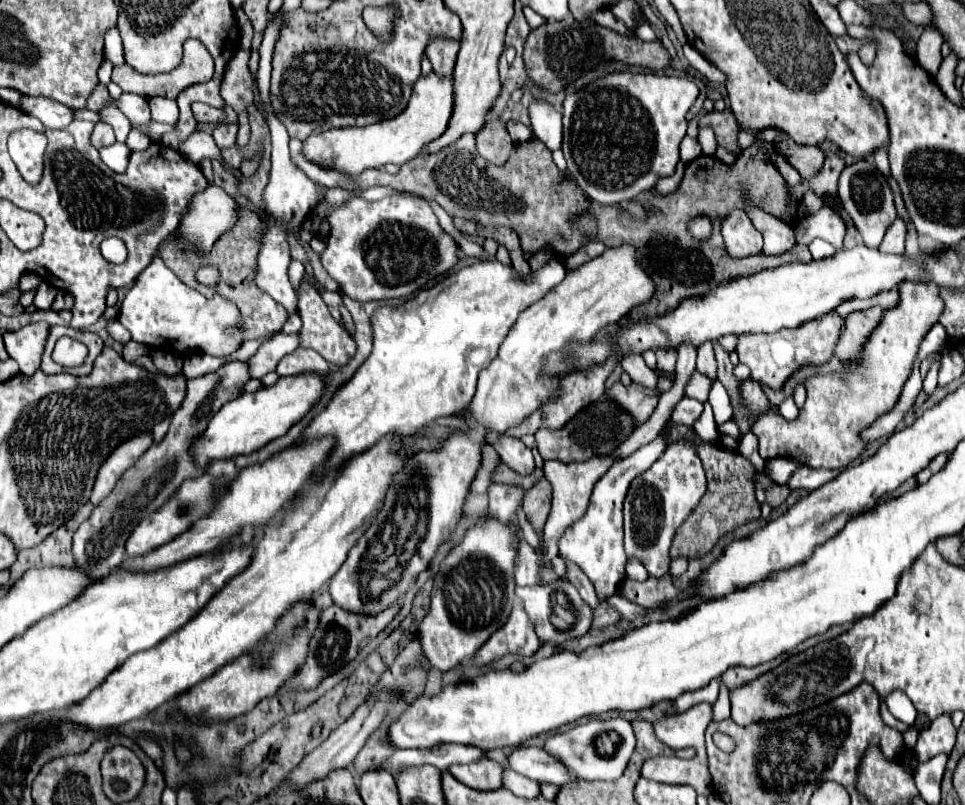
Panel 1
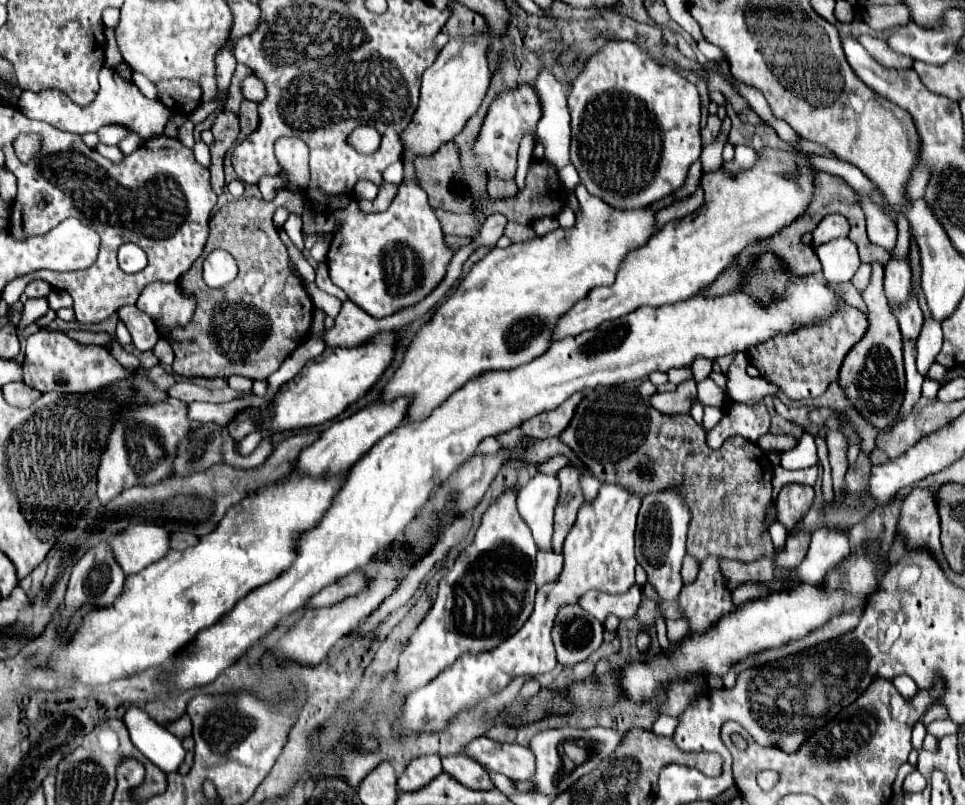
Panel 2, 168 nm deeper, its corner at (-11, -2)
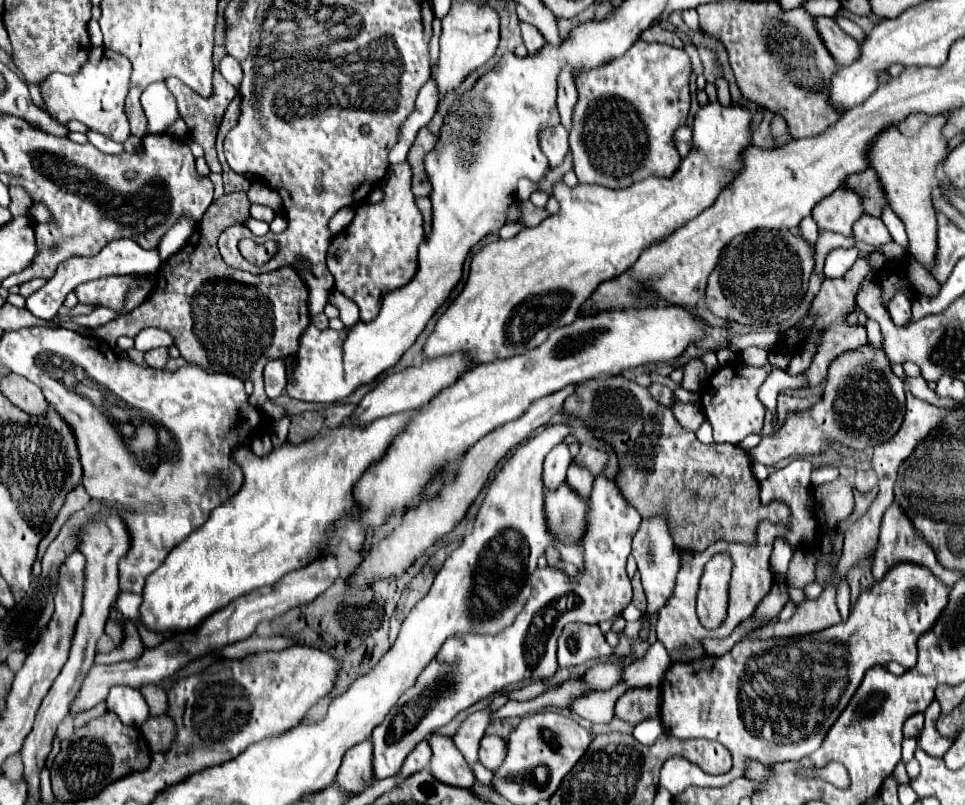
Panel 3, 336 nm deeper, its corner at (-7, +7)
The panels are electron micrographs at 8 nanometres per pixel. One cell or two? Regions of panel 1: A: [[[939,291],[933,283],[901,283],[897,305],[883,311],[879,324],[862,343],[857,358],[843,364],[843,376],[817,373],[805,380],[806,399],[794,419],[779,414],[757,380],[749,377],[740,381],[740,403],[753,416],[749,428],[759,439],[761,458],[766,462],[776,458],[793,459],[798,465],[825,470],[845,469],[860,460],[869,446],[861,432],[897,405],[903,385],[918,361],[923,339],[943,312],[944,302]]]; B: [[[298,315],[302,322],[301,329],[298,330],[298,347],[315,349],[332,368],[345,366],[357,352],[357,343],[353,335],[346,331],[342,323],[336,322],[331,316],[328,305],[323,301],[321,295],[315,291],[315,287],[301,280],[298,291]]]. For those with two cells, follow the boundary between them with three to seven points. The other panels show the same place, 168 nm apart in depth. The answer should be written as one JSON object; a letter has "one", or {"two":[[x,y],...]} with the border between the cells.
{"A":"one","B":"one"}

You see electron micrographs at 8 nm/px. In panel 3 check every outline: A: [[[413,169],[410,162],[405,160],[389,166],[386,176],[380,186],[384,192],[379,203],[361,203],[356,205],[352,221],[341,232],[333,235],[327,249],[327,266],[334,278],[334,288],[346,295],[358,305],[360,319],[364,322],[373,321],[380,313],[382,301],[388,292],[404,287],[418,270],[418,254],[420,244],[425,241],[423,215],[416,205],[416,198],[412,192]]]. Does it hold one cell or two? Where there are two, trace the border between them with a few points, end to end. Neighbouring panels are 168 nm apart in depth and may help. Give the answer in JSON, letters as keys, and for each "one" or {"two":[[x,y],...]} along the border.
{"A":"one"}

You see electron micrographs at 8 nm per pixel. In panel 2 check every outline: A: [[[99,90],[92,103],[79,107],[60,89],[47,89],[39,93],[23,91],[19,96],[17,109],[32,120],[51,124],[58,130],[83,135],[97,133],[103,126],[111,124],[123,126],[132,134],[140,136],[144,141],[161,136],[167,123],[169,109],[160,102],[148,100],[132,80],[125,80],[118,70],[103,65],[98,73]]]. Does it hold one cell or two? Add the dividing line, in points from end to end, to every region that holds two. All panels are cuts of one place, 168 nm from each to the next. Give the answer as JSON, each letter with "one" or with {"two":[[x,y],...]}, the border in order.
{"A":"one"}

